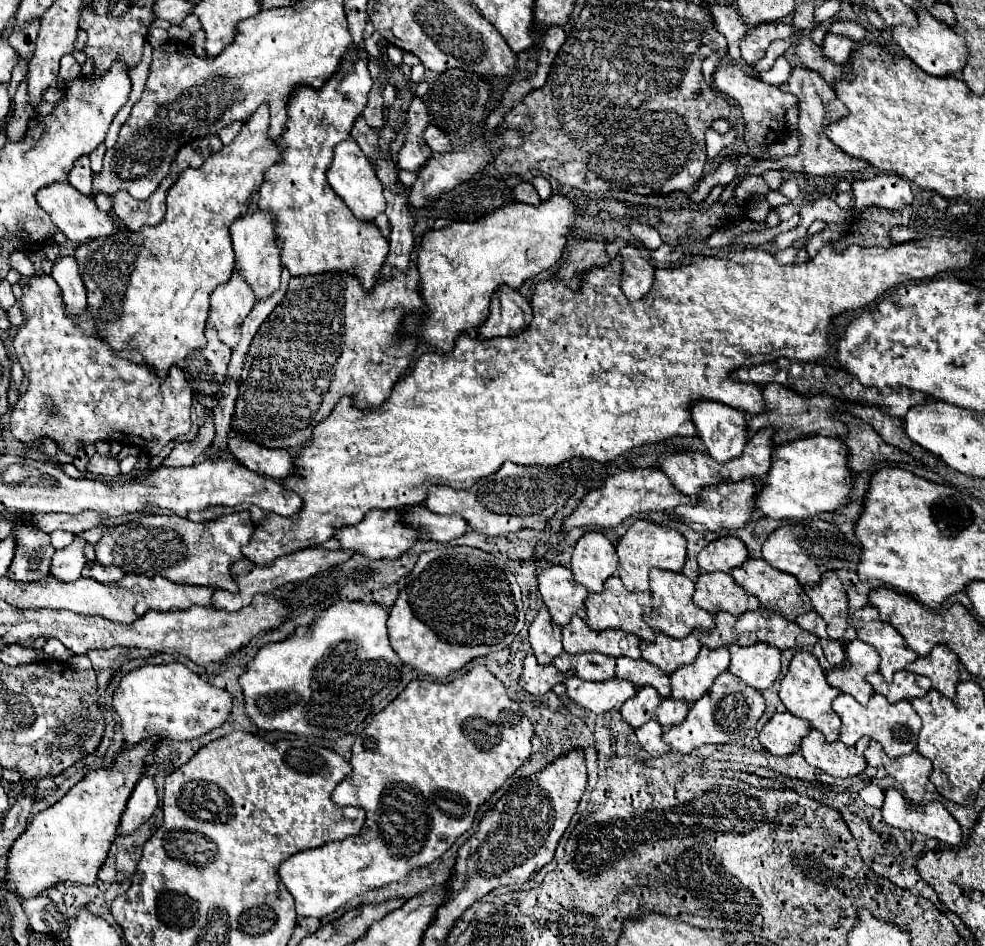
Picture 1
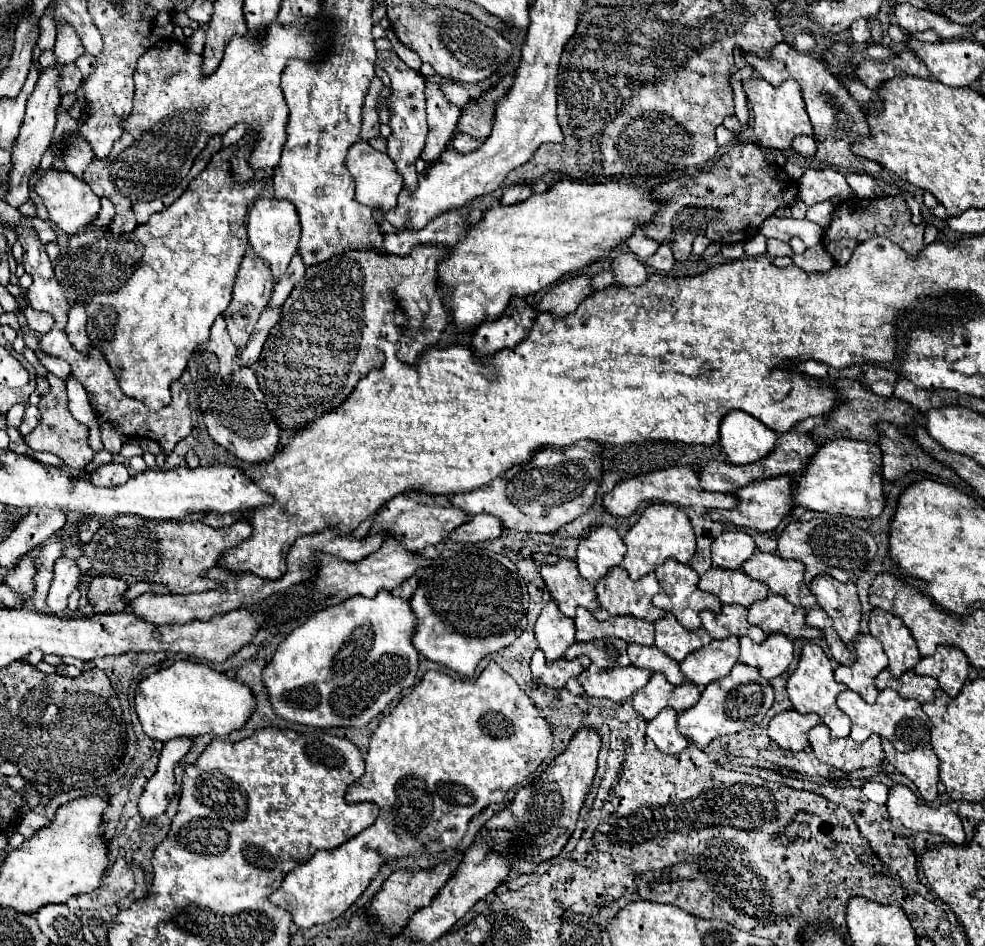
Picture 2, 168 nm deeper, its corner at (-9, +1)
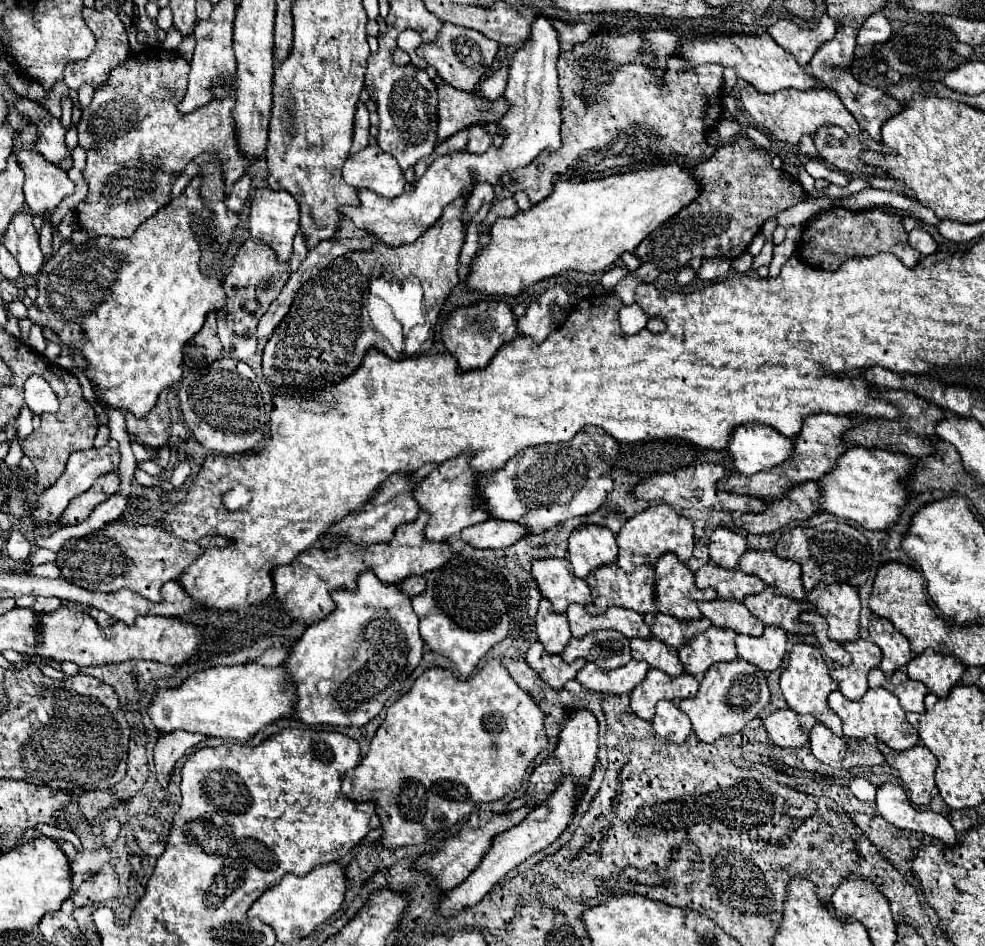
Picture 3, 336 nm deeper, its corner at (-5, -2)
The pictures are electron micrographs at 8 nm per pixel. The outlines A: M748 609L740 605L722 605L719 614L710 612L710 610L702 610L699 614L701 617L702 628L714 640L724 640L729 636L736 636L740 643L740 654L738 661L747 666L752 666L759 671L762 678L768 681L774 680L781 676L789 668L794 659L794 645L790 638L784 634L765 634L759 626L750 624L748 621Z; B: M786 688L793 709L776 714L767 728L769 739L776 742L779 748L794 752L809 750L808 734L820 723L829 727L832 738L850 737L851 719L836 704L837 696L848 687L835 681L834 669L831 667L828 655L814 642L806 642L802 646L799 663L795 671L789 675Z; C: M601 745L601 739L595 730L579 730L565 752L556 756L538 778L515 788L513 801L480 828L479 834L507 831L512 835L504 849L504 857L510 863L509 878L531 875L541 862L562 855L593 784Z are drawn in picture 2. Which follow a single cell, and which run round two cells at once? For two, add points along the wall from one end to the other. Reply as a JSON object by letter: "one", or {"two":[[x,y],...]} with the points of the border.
{"A":{"two":[[768,635],[758,643],[746,636],[738,639]]},"B":{"two":[[793,709],[801,713],[814,712],[820,717],[822,722]]},"C":"one"}

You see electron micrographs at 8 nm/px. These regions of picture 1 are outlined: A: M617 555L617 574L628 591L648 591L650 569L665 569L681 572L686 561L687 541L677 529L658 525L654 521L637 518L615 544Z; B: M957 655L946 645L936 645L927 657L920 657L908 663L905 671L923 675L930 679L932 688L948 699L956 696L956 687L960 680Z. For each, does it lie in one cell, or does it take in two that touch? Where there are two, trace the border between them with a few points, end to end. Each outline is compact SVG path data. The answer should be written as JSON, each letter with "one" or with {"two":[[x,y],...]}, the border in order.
{"A":"one","B":"one"}

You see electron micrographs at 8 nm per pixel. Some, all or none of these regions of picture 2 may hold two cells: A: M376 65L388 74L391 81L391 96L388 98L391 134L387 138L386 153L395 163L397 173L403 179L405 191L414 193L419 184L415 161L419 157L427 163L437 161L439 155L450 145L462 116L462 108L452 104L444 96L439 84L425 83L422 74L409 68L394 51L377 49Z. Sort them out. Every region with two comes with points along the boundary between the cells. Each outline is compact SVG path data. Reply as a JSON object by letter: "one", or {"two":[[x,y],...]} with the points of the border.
{"A":{"two":[[426,83],[423,95],[427,132],[424,145],[419,154],[420,156]]}}

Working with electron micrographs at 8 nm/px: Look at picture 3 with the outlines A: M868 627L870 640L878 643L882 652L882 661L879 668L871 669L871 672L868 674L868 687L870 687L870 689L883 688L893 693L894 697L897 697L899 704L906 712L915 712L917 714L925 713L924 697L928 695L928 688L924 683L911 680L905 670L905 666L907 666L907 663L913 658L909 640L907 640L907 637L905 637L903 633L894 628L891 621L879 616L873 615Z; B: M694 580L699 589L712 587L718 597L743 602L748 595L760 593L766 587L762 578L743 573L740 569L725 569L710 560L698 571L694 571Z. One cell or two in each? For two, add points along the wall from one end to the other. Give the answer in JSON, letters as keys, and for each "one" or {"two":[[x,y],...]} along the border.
{"A":{"two":[[880,667],[887,676],[900,667],[904,668]]},"B":"one"}

